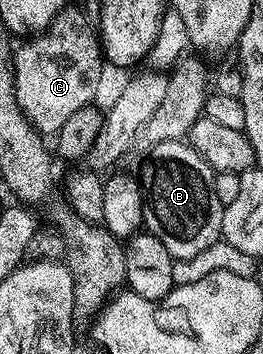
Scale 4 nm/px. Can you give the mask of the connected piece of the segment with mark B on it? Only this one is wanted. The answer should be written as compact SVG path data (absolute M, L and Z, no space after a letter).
M162 141L146 152L144 168L138 171L144 190L144 227L158 237L173 259L194 257L202 249L221 242L224 206L214 193L216 172L187 141Z

